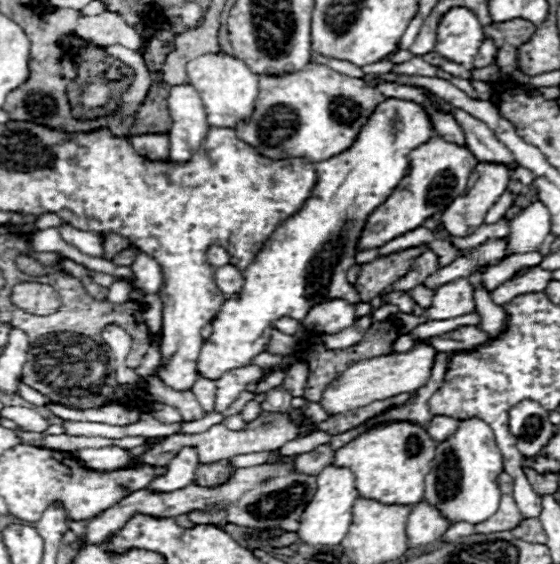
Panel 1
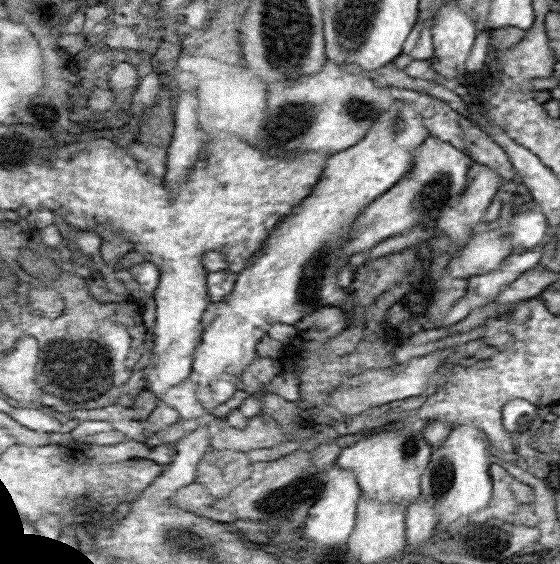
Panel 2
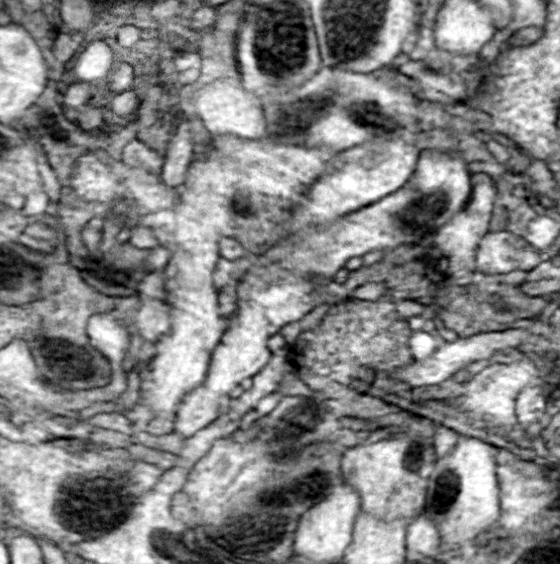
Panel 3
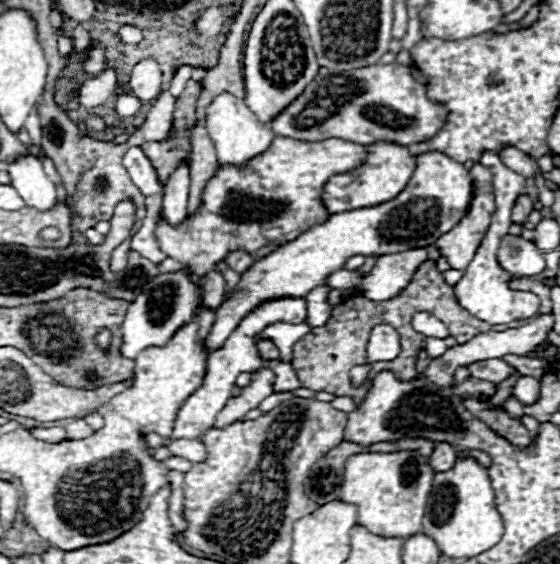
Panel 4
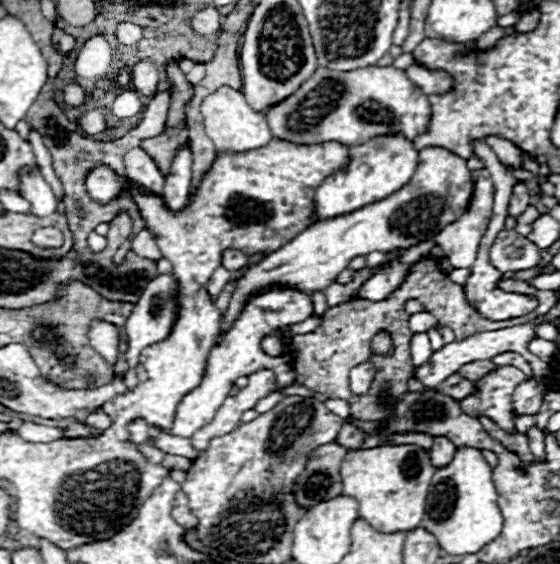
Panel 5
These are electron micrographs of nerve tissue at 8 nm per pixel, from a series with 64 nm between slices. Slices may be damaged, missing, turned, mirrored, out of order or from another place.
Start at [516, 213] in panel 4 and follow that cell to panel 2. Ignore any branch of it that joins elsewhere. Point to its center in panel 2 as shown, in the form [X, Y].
[485, 152]

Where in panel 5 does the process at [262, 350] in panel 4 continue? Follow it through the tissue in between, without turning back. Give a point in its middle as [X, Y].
[271, 345]

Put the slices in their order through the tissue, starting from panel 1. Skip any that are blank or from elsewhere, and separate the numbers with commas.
1, 2, 3, 5, 4

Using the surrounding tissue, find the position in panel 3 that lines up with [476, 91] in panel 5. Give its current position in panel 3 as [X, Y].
[478, 98]

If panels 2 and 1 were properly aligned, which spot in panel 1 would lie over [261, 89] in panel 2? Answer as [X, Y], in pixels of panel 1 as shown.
[254, 88]

